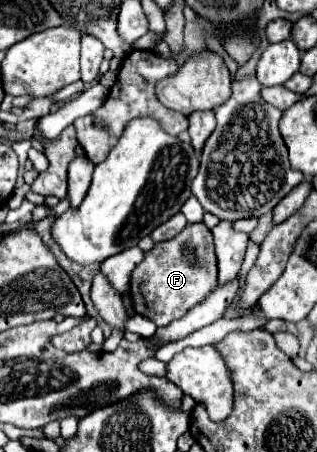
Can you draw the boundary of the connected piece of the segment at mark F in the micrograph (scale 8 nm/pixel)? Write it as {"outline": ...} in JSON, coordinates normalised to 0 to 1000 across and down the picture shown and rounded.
{"outline":[[[640,493],[590,498],[546,533],[495,538],[413,608],[413,666],[426,692],[476,706],[495,723],[571,706],[659,639],[685,631],[685,573],[672,560],[672,520]]]}

